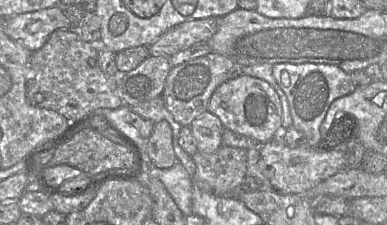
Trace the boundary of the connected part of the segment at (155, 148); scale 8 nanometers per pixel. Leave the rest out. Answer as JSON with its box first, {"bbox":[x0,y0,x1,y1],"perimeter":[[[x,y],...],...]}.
{"bbox":[146,121,177,168],"perimeter":[[[167,121],[154,124],[153,132],[148,138],[146,154],[157,168],[171,168],[177,162],[173,148],[172,128]]]}

